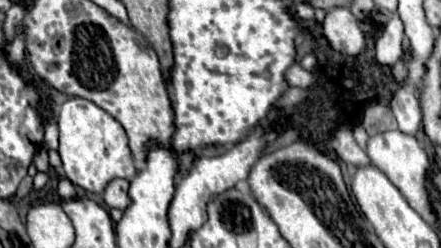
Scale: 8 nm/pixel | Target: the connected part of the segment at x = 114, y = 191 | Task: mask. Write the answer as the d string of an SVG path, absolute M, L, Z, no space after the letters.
M113 179L103 193L103 199L107 203L107 207L117 207L117 209L125 209L129 205L129 197L127 197L127 189L129 189L129 181L127 179Z

